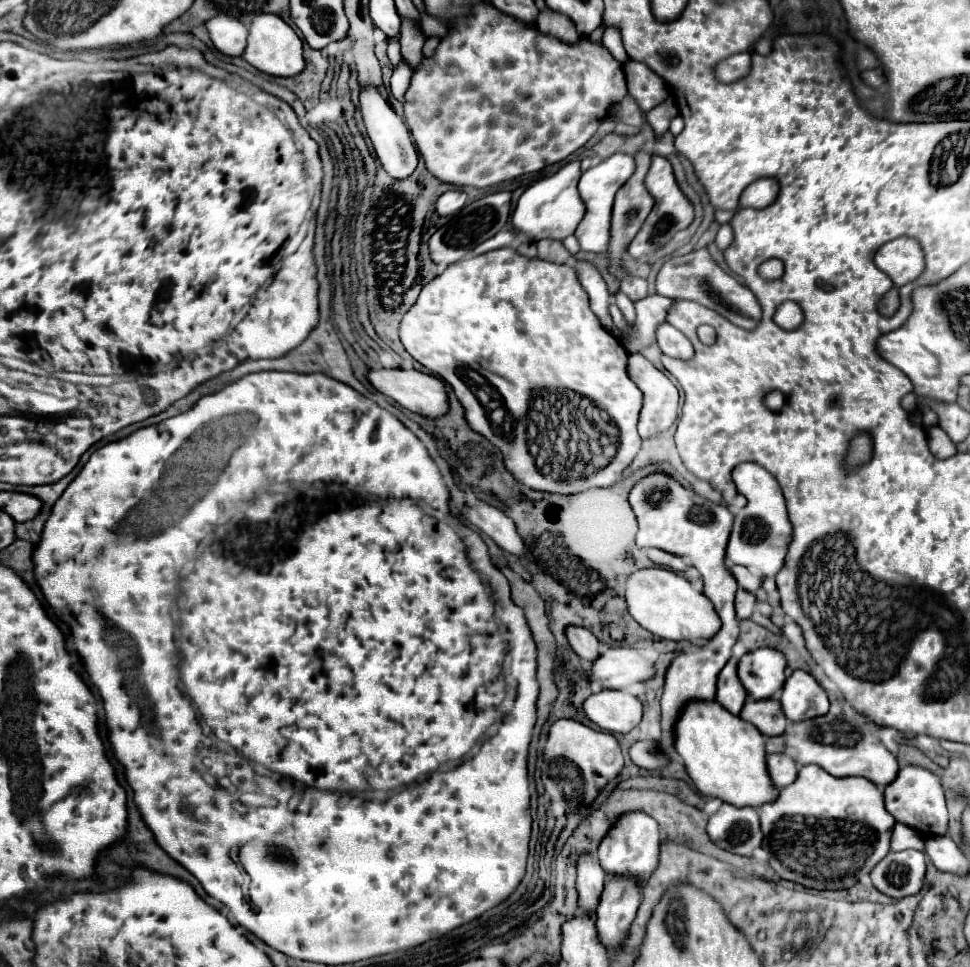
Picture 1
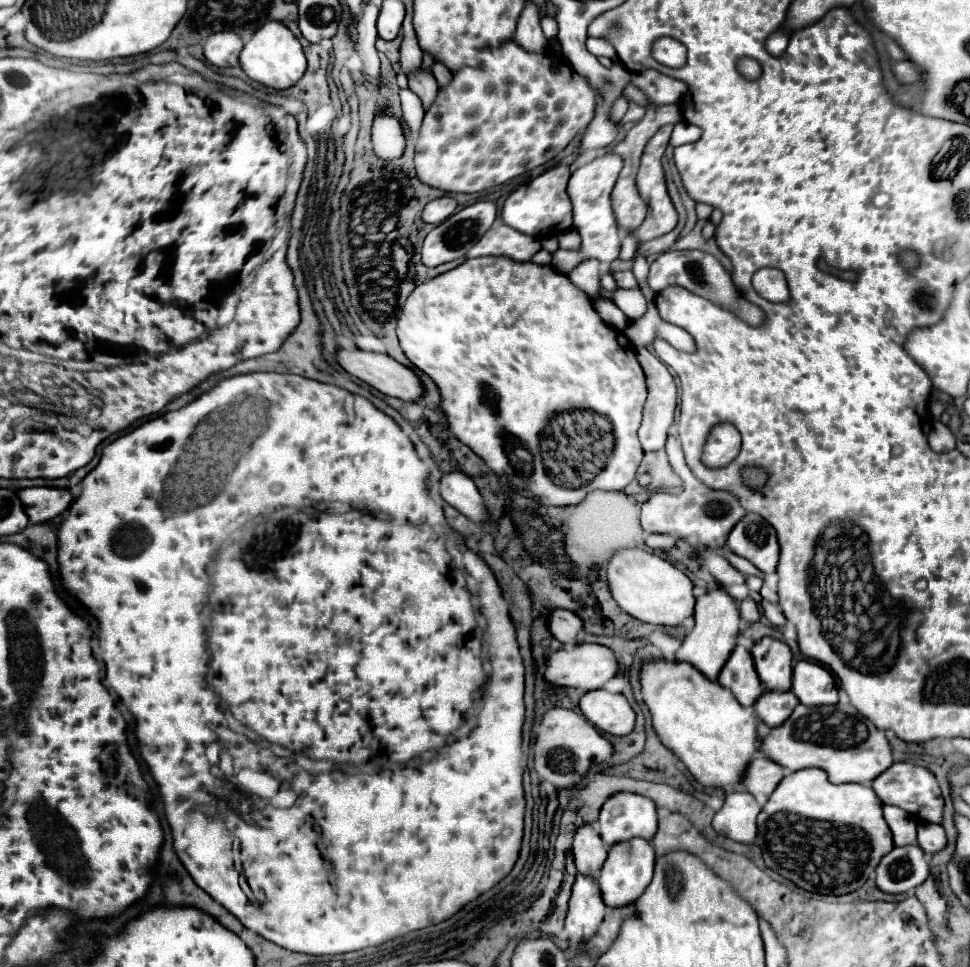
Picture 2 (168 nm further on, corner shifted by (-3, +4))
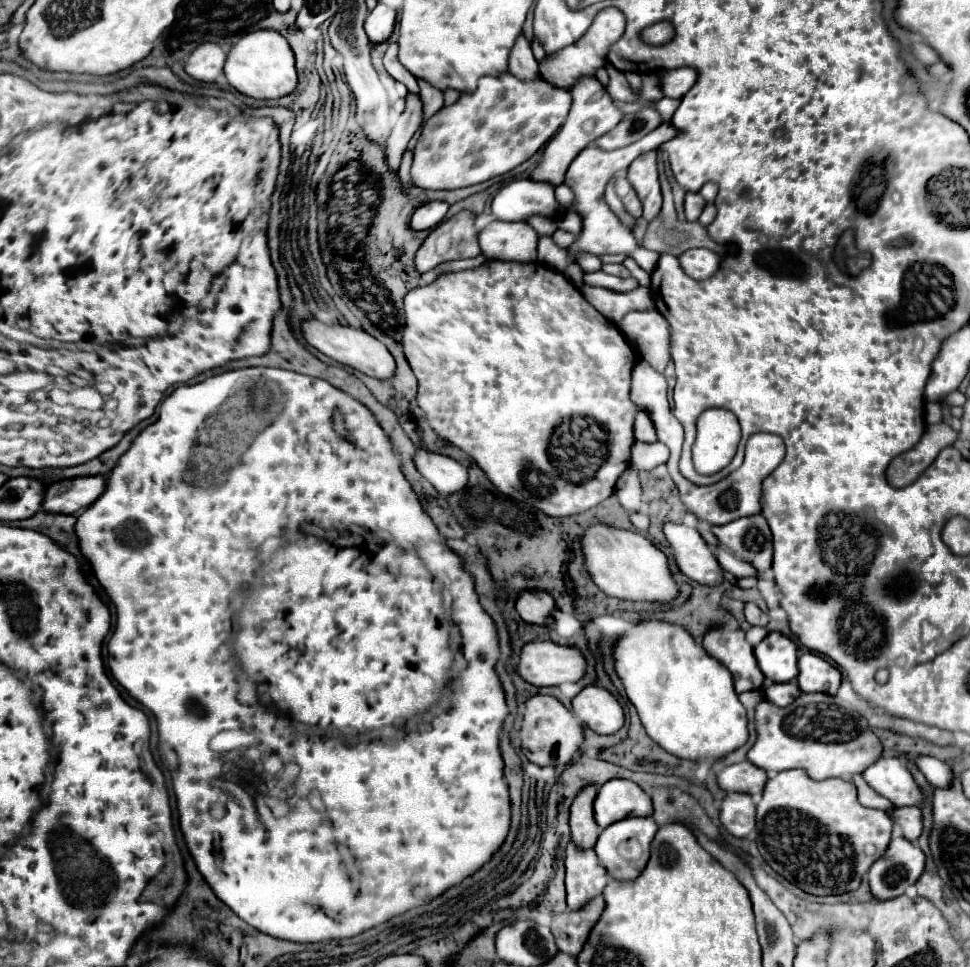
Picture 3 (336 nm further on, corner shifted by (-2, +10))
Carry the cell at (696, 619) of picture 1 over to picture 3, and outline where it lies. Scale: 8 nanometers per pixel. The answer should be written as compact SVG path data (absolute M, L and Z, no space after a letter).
M592 524L580 538L586 570L594 584L608 596L648 602L668 602L676 598L678 586L668 570L668 558L640 532Z

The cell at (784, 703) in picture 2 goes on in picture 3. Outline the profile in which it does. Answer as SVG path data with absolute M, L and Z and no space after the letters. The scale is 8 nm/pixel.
M788 682L788 684L770 684L764 690L766 698L770 702L774 702L776 706L790 706L798 696L800 696L800 688L796 682Z

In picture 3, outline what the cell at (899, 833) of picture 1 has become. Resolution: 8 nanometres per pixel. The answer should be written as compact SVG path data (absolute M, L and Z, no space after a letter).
M860 774L852 776L852 784L854 784L854 786L856 786L856 790L858 790L858 802L860 802L862 806L868 806L868 808L876 808L876 810L890 812L892 804L890 804L886 798L882 798L880 794L876 794L876 792L874 792L866 782L864 782L864 778L862 778Z

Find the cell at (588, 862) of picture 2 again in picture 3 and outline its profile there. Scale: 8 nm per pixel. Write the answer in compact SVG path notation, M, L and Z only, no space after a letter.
M588 784L582 792L574 798L570 806L570 828L572 828L572 842L580 848L592 848L596 844L598 834L602 832L594 820L594 798L598 788Z

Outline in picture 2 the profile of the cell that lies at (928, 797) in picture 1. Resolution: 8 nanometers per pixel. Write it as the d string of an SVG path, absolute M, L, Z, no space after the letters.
M901 762L901 764L893 764L889 770L885 770L881 776L877 776L873 780L873 790L875 794L883 800L883 804L891 804L897 806L905 812L909 812L915 820L919 822L933 822L933 824L941 824L943 820L943 808L945 808L945 800L939 788L939 782L935 778L933 772L929 772L923 766L911 764L911 762Z

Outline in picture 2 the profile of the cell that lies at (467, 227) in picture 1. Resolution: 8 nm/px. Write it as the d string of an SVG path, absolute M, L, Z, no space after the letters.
M491 200L471 204L471 206L455 212L453 216L449 216L445 222L435 226L427 234L427 238L423 242L423 250L421 250L423 264L425 266L437 266L437 264L443 264L443 262L451 262L451 260L463 258L469 252L469 248L473 248L473 244L491 228L495 218L497 218L497 204L491 202Z

